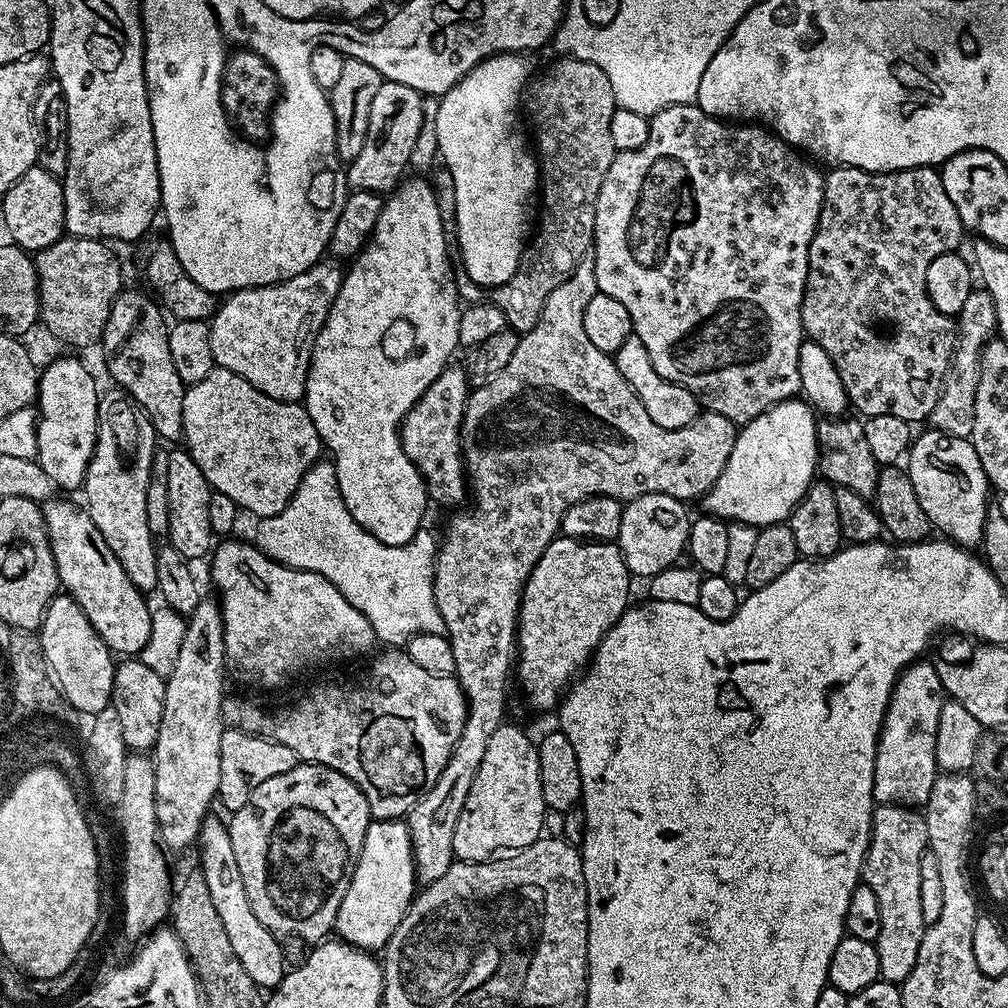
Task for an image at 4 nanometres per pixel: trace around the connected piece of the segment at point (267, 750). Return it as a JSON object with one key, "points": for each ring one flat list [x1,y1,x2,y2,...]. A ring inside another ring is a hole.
{"points":[[225,727,220,743,220,773,218,774,218,804,228,814,242,810,250,798,250,794,262,782,275,778,278,774,286,774,286,770,294,770,298,761,290,746,282,746,282,742,267,740,265,736,255,736,237,728]]}

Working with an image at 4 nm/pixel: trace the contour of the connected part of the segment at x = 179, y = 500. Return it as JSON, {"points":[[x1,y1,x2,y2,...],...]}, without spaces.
{"points":[[176,446,168,452,168,465,166,466,166,487,170,489,170,530,168,531,166,540,171,544,178,554,184,556,185,560,195,562,209,555,214,548,214,533,210,526,210,498,213,491,206,482,206,474,202,474,202,470,198,470,198,462,194,462,194,458,183,447]]}

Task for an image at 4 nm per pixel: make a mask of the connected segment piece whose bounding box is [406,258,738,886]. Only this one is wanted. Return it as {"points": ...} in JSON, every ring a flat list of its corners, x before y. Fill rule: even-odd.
{"points":[[591,258,580,260,572,272,572,276,566,278,566,282,562,282,562,286,558,286,558,290,554,290,554,294,550,294,550,298,546,298,546,306,538,318,538,326,534,326,534,330,520,336,518,346,514,350,514,358,510,358,506,370,502,370,486,383,473,387,468,397,468,405,464,411,462,447,466,475,470,481,470,492,474,500,476,496,476,509,473,512,460,512,449,522,448,533,442,536,436,549,436,569,434,570,434,598,438,610,442,614,444,631,454,650,454,662,456,663,454,675,460,681,464,696,468,699,468,718,446,766,442,766,442,774,438,778,438,782,434,782,431,790,408,811,406,817,406,823,410,830,412,853,414,854,416,879,424,886,438,882,438,878,442,878,442,874,446,874,446,870,450,870,450,866,453,864,454,826,458,826,460,811,462,806,466,806,466,794,470,794,474,774,478,774,478,766,482,766,482,758,486,755,486,745,489,744,490,738,494,738,494,730,498,730,498,726,505,723,506,720,504,707,508,704,508,676,510,680,510,673,514,668,514,657,518,652,516,625,520,618,520,596,524,593,524,584,530,578,538,558,542,558,546,546,550,546,550,542,556,539,560,532,560,523,566,510,570,510,570,506,574,506,591,496,609,496,615,500,627,502,646,494,666,494,675,500,699,501,712,489,714,482,718,482,722,470,726,470,730,450,734,450,738,426,722,414,707,410,701,411,696,420,690,422,687,428,679,428,678,430,666,430,662,426,658,426,658,422,654,422,650,418,650,414,646,414,646,406,642,406,638,394,634,394,634,390,630,390,630,382,626,382,626,378,622,378,622,374,618,374,615,359,609,353,598,350,598,346,594,346,594,342,590,342,590,338,586,338,586,330,582,326,582,314,586,310,586,302,590,302,590,298,597,291,594,262]]}

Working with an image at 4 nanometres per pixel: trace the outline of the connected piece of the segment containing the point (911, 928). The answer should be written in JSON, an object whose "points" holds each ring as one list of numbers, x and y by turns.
{"points":[[881,804,872,810,872,840,868,844,868,852,864,855,863,883,874,890,878,898,878,910,882,910,882,930,878,930,876,949,878,950,878,970,880,979,897,986,914,970,914,962,918,962,918,946,922,946,924,929,922,918,922,858,928,848,928,831,923,811,915,807,904,807,898,804]]}

